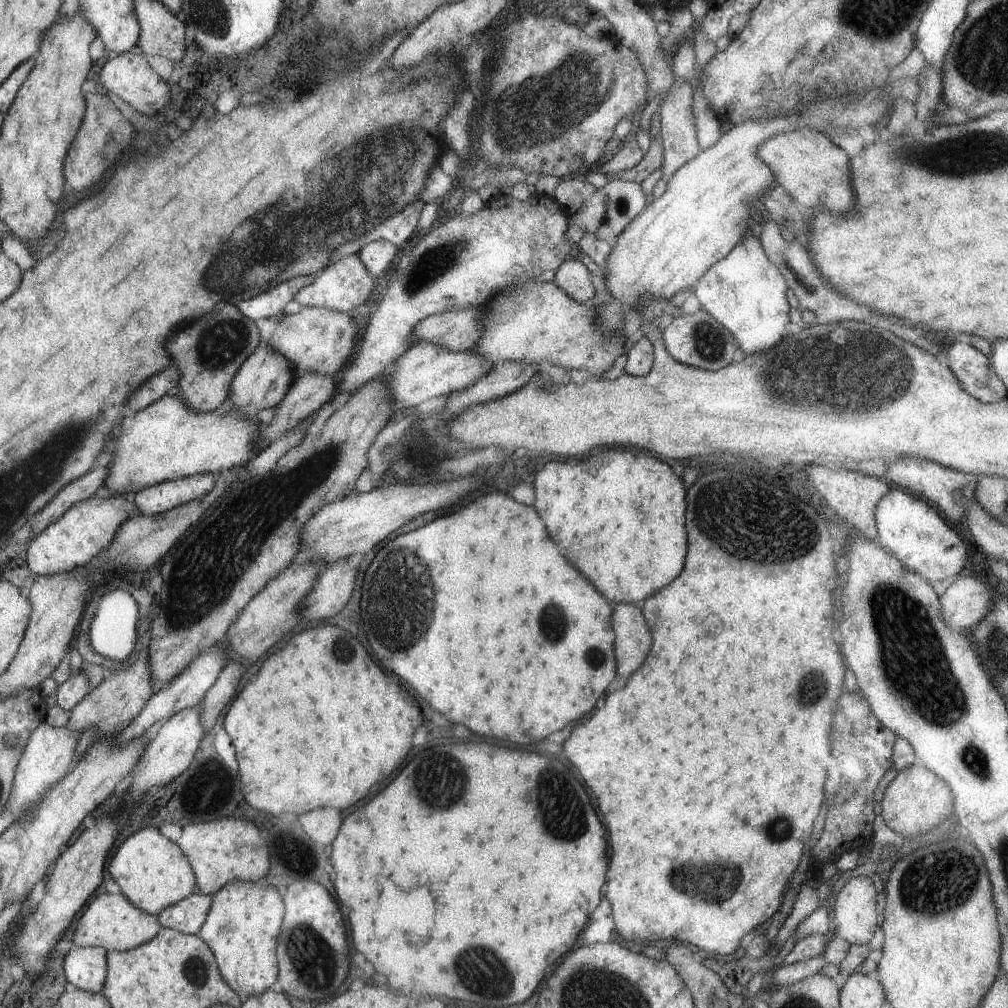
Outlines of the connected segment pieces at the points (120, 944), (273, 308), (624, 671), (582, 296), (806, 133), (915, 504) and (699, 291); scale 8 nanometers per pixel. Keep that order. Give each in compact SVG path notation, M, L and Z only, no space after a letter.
M104 892L94 898L86 910L74 933L74 945L79 947L102 947L107 951L127 951L150 942L161 929L158 915L151 915L128 901L124 893Z
M317 273L291 278L254 298L241 300L236 306L244 316L253 321L259 318L270 318L270 316L282 317L285 315L284 307L286 304L290 300L294 300L301 288L311 285L316 277Z
M615 603L613 609L618 674L622 678L630 678L630 674L634 674L634 670L638 670L648 658L652 634L640 606Z
M567 259L556 271L554 282L579 303L589 304L596 294L591 272L580 260Z
M810 127L776 133L758 145L757 156L773 172L775 182L806 211L826 209L828 213L846 215L854 206L850 156L828 136Z
M891 486L889 494L878 502L875 516L880 544L886 546L906 569L930 583L960 576L966 562L966 545L936 506L912 492Z
M750 230L744 233L742 240L734 246L726 258L716 262L699 278L692 291L704 306L703 309L734 335L739 348L746 354L750 354L768 350L778 344L787 333L784 327L792 325L789 320L791 307L786 299L788 288L786 279L778 267L768 258L761 240Z

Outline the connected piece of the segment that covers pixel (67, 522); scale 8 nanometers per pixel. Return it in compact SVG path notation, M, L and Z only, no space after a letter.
M92 496L77 502L58 519L58 522L51 524L30 540L27 551L30 573L45 577L88 565L92 557L105 551L112 544L122 524L130 517L140 514L135 502L128 502L120 496L107 499Z

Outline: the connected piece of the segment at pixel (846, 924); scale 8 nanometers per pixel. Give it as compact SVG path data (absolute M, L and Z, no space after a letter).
M859 875L857 877L844 878L834 889L836 902L830 907L834 912L831 920L832 934L846 940L851 945L868 945L878 928L878 902L876 888L870 877Z

